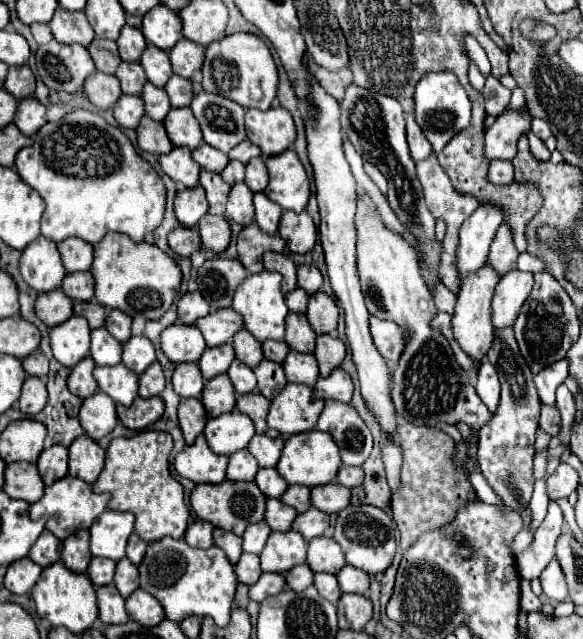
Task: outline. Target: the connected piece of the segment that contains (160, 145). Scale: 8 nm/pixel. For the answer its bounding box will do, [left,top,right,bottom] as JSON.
[136,117,172,155]

